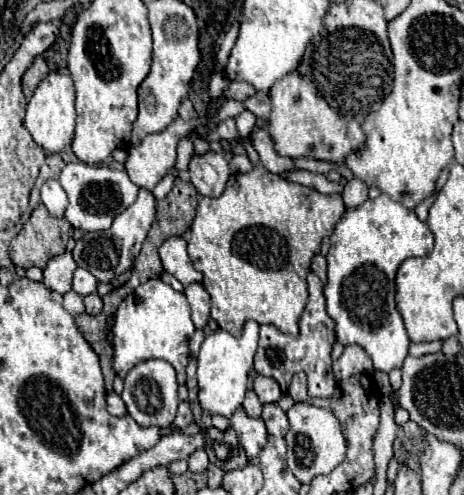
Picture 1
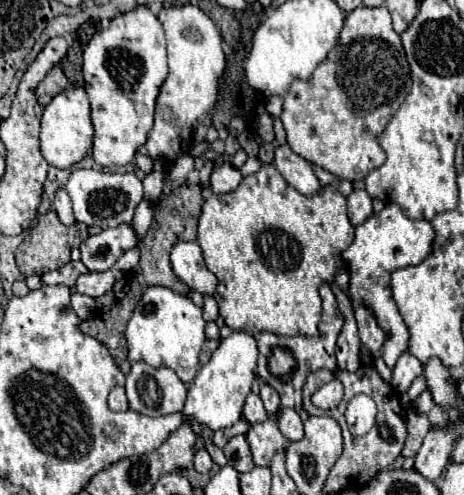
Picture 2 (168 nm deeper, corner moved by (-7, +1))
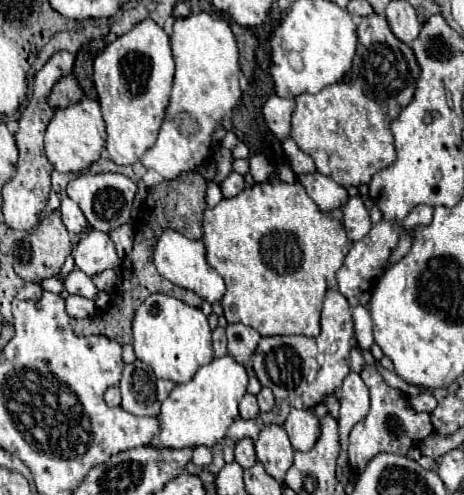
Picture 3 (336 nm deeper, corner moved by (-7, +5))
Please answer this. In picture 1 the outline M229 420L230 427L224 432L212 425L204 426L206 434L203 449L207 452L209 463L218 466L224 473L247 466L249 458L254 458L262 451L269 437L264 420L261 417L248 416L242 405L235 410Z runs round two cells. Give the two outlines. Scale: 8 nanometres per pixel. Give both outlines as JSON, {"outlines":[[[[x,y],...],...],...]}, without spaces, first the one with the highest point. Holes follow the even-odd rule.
{"outlines":[[[[242,405],[229,420],[230,427],[236,431],[240,446],[246,451],[246,457],[249,459],[257,456],[269,437],[264,420],[261,417],[248,416]]],[[[206,425],[204,428],[206,434],[203,449],[207,452],[209,463],[218,466],[224,473],[244,468],[249,464],[246,451],[240,446],[233,428],[229,427],[224,432],[212,425]]]]}

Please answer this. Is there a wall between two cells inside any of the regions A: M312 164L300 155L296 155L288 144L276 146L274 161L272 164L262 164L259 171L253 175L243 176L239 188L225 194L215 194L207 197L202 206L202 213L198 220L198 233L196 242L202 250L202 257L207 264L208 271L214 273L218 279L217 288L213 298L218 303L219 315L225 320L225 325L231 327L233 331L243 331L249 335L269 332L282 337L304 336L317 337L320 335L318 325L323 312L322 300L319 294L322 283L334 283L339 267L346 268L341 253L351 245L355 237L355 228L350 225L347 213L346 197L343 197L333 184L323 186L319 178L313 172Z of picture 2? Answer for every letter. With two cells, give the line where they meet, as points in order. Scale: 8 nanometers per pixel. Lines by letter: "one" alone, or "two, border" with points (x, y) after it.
A: two, border (272, 163), (293, 187), (305, 195), (314, 194), (323, 187)

